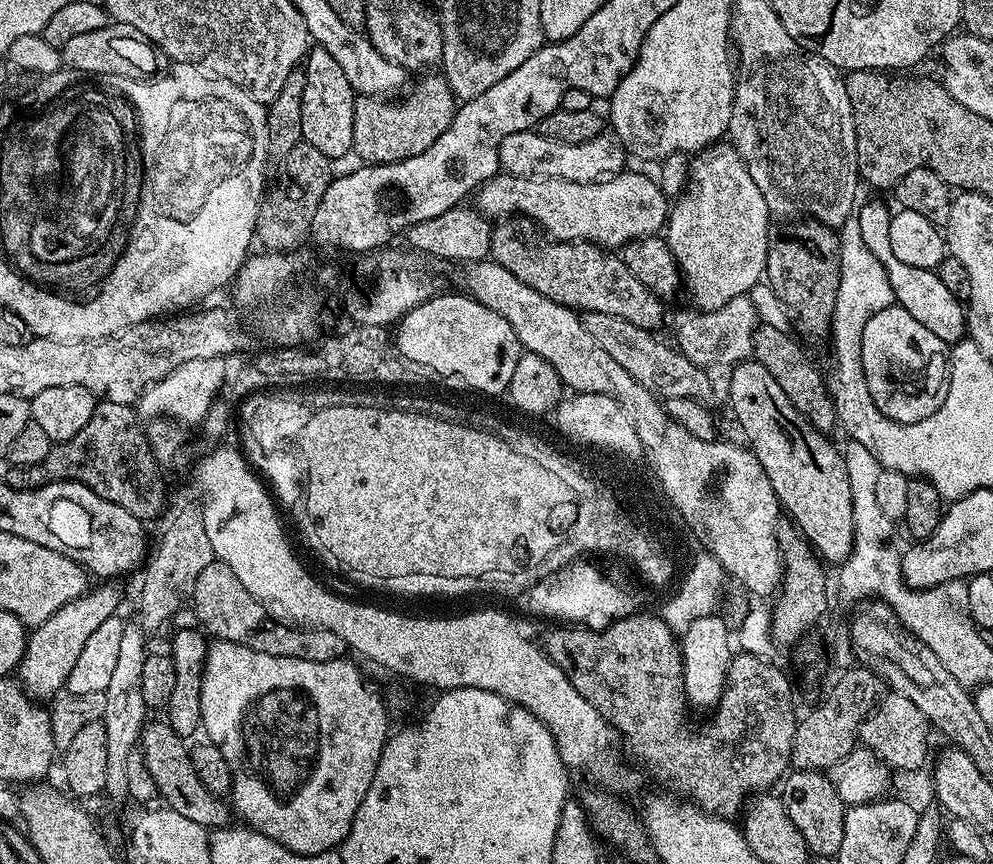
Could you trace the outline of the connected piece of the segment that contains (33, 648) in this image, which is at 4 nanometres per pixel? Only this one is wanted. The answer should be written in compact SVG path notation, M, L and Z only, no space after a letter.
M115 583L101 584L104 584L101 588L93 587L84 595L74 598L74 602L66 602L66 606L58 610L58 614L50 614L46 622L37 624L31 629L28 645L24 647L24 656L20 660L18 683L33 700L51 701L67 685L70 670L74 670L74 665L78 663L90 634L94 634L94 630L98 630L98 626L102 626L106 618L121 611L120 592L112 585Z

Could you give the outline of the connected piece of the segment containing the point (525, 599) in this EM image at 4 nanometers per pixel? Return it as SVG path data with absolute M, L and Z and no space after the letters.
M578 560L562 568L528 590L517 594L514 598L517 608L532 616L581 626L594 632L608 629L618 620L635 615L641 608L644 598L638 589L623 586L622 583L610 578L588 560Z

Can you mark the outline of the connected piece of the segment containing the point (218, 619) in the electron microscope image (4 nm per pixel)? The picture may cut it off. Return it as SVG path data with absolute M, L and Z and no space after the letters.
M217 559L198 574L192 587L190 607L196 612L199 627L209 637L250 646L250 650L262 650L262 654L302 658L306 662L330 662L341 659L349 651L348 643L338 638L338 634L330 634L330 630L298 628L273 620L264 605L249 594L242 582L238 582L234 570Z

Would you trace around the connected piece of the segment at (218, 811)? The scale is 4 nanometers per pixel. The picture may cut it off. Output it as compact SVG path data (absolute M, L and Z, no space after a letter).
M148 722L140 731L138 750L146 762L146 770L150 770L150 774L154 777L156 795L162 801L163 807L190 818L207 830L229 827L229 805L202 786L201 779L193 768L190 748L185 737L177 734L166 722L160 724Z

